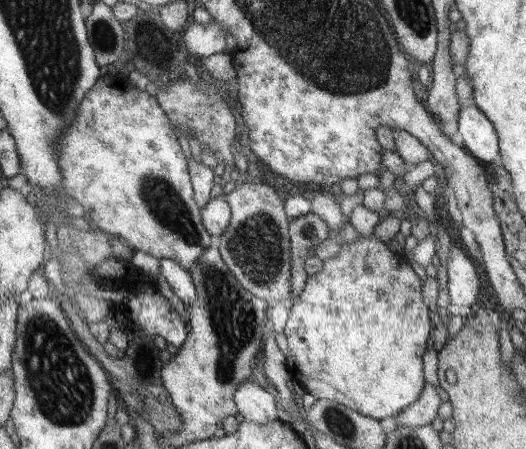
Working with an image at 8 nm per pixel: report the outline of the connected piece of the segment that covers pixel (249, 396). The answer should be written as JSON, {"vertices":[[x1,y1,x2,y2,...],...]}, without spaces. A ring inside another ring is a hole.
{"vertices":[[250,379,237,387,233,400,237,412,249,422,267,424,277,419,277,406,273,396]]}

